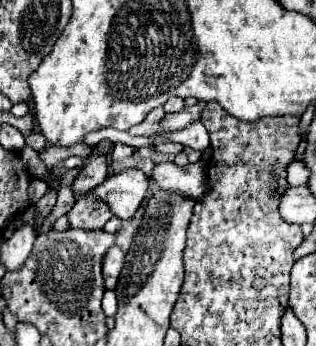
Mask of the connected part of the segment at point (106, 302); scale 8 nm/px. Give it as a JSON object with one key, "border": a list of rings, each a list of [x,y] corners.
{"border":[[[105,291],[103,295],[103,311],[107,317],[113,317],[117,311],[117,295],[115,291]]]}

